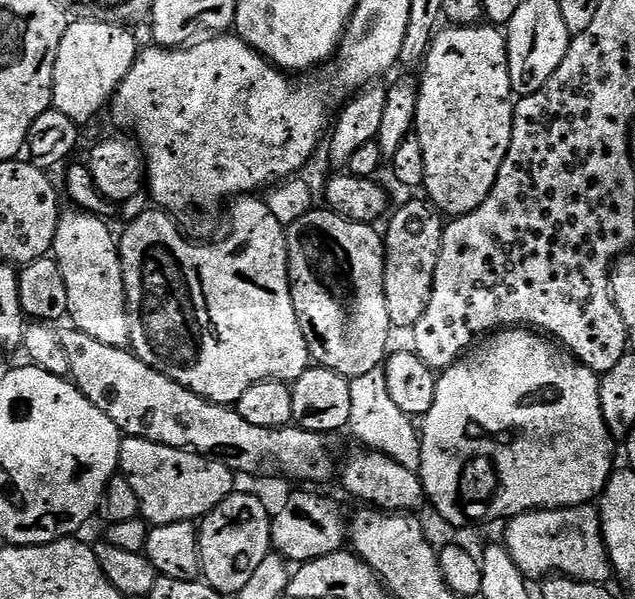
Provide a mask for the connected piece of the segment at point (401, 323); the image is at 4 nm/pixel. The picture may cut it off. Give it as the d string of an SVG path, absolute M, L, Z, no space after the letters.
M426 200L411 201L395 214L385 229L385 307L396 330L410 331L425 313L443 238L444 218Z

